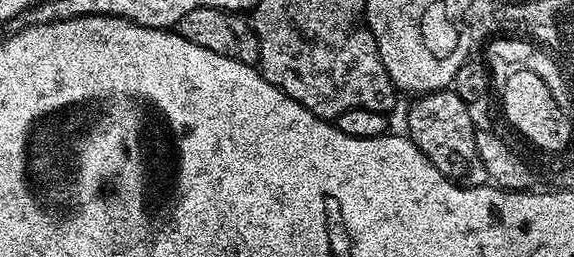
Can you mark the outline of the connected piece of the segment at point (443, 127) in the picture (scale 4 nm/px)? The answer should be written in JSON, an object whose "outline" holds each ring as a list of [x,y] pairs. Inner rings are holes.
{"outline":[[[453,88],[434,90],[413,99],[410,111],[406,114],[406,126],[410,141],[415,142],[420,152],[432,160],[435,168],[445,178],[451,180],[470,180],[474,173],[479,173],[480,163],[476,152],[476,123],[470,115],[471,107]],[[466,178],[466,179],[462,179]]]}

